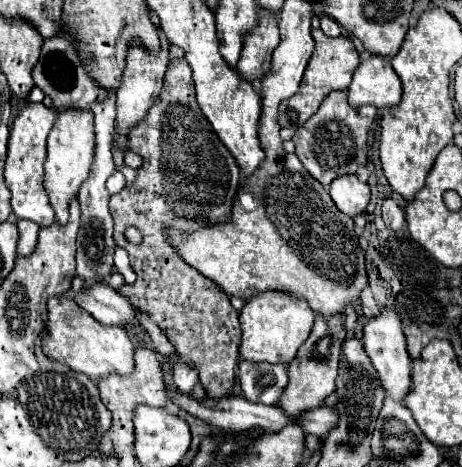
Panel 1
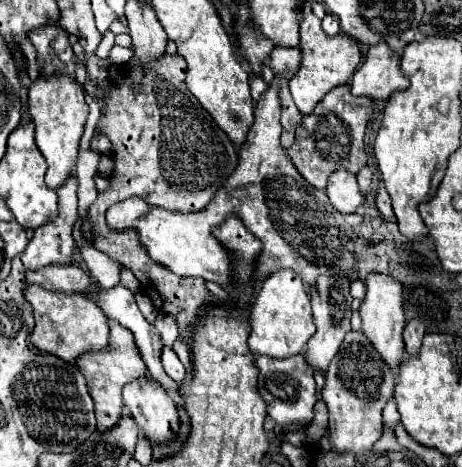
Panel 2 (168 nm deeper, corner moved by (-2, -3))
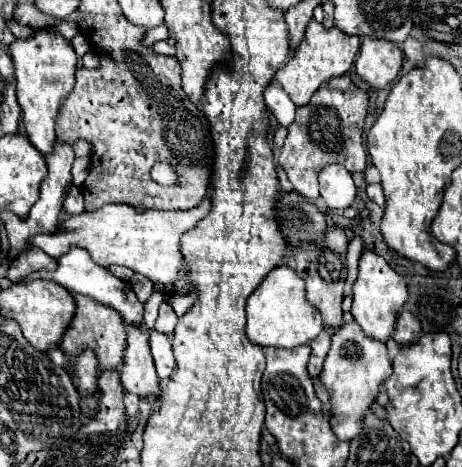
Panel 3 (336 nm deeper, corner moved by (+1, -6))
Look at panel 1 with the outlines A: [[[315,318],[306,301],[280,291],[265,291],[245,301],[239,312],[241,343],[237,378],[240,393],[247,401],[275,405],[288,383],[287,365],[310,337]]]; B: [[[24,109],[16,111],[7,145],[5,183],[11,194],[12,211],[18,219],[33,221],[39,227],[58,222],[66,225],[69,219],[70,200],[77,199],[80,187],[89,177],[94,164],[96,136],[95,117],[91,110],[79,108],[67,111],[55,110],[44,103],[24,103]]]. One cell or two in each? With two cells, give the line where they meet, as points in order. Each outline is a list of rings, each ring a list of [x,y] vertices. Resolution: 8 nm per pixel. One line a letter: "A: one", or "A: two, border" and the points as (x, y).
A: two, border (240, 360), (266, 361), (286, 365)
B: two, border (58, 112), (47, 134), (46, 155), (42, 166), (43, 186), (49, 196), (55, 221)

